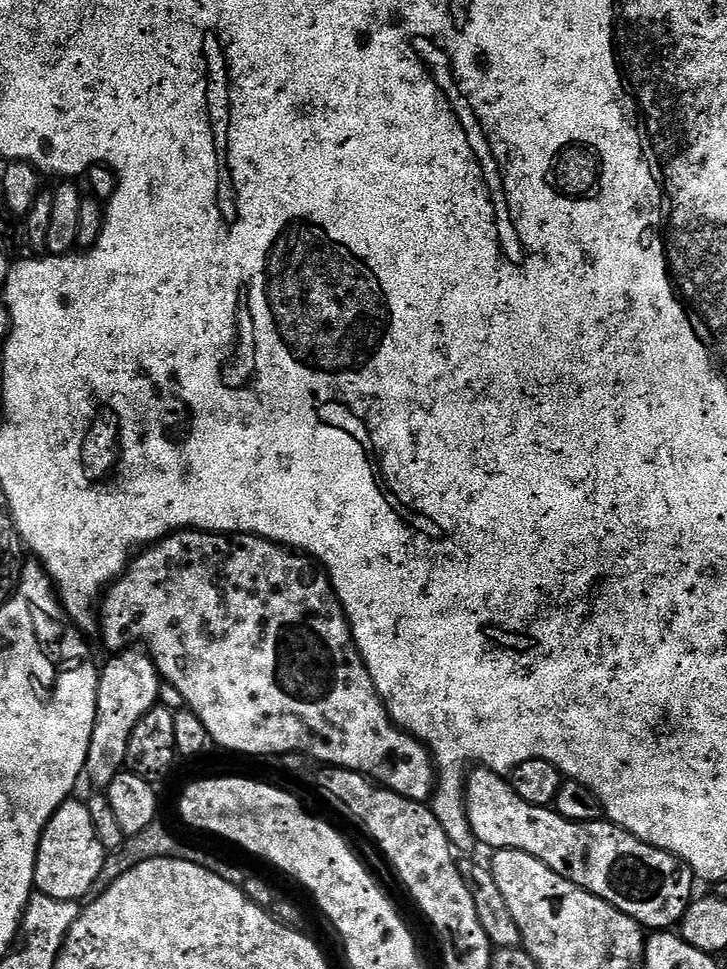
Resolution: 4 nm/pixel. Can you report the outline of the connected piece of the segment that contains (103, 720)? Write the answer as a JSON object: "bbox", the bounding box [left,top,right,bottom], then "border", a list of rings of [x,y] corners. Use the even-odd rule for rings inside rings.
{"bbox":[84,650,161,790],"border":[[[125,650],[111,657],[108,665],[100,668],[96,721],[90,738],[90,750],[84,763],[86,780],[96,790],[106,790],[120,772],[125,771],[130,750],[130,734],[134,726],[146,718],[151,708],[157,707],[160,698],[161,678],[156,663],[144,650]]]}

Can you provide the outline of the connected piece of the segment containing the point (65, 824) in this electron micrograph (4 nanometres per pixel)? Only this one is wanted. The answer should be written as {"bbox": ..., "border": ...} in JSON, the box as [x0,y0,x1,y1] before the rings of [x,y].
{"bbox":[35,798,106,901],"border":[[[69,798],[62,806],[58,806],[56,813],[50,818],[50,822],[44,828],[44,833],[38,846],[38,858],[36,859],[36,886],[35,891],[42,896],[58,898],[59,900],[83,901],[83,896],[91,897],[95,883],[103,876],[106,863],[106,850],[98,836],[98,830],[94,828],[94,818],[90,818],[90,810],[82,799]]]}

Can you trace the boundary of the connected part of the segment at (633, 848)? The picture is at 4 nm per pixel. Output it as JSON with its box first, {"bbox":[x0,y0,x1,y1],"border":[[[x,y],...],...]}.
{"bbox":[466,767,692,930],"border":[[[477,767],[466,780],[466,807],[469,824],[481,845],[489,844],[489,849],[522,850],[550,866],[562,878],[574,882],[579,888],[613,904],[630,918],[634,918],[645,929],[672,930],[679,925],[682,917],[692,905],[692,867],[683,864],[677,856],[663,852],[660,848],[642,842],[637,836],[629,834],[625,828],[607,819],[579,824],[562,818],[551,807],[539,808],[525,800],[512,788],[511,783],[501,773],[491,772],[489,768]]]}

